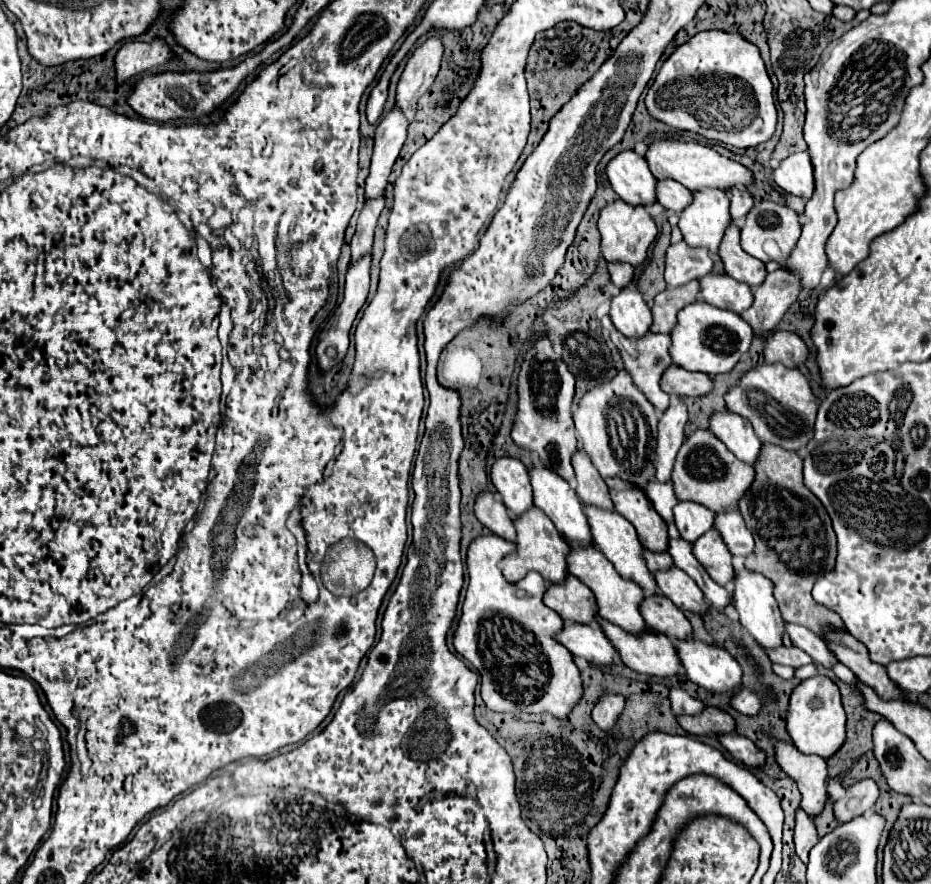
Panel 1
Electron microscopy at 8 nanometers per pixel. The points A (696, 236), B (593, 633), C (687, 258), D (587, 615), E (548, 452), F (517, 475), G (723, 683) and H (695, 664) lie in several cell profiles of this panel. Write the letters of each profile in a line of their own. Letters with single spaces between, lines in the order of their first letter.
A
B
C
D
E
F
G H

